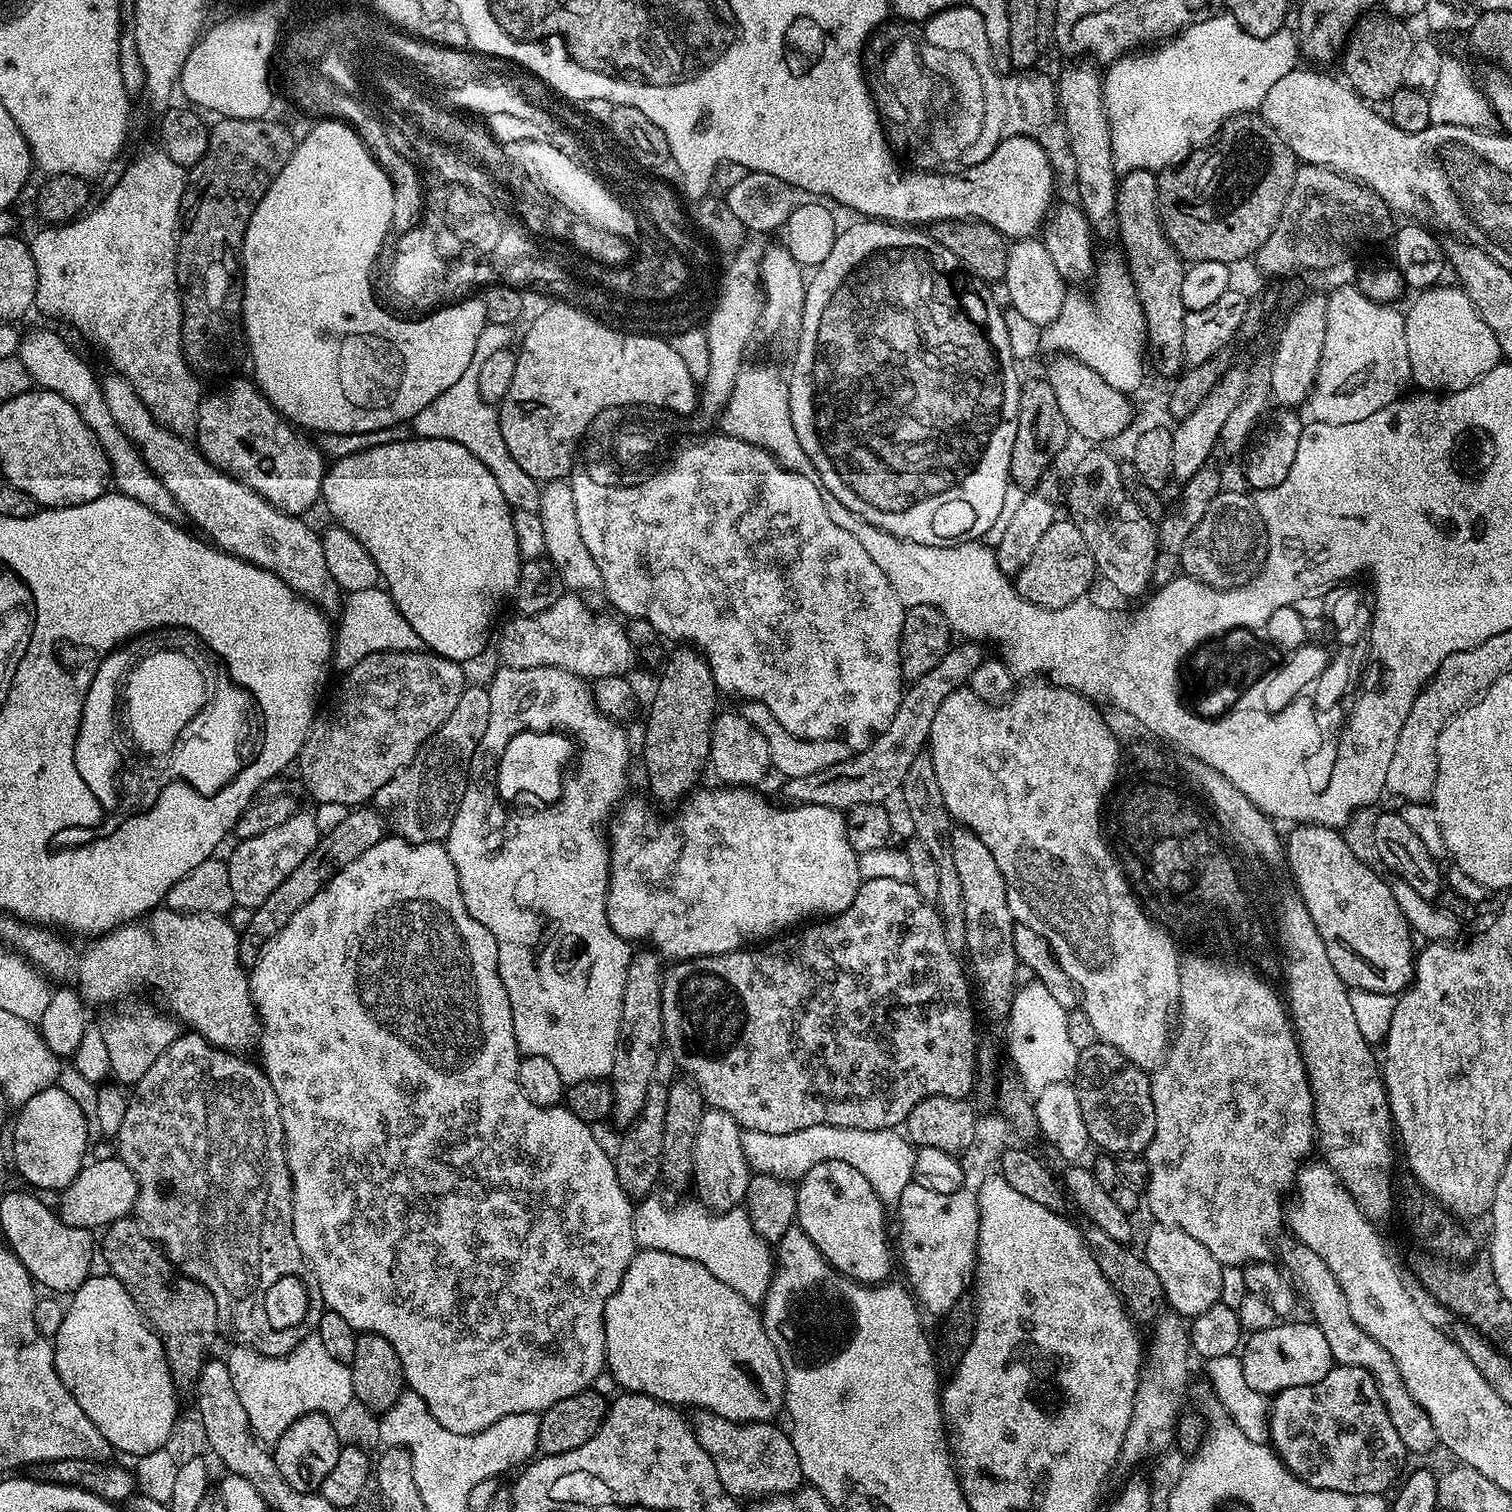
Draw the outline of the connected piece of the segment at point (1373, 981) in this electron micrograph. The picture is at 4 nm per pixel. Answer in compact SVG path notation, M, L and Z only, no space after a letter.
M1327 828L1320 832L1320 924L1316 929L1322 934L1326 954L1330 954L1330 962L1334 962L1334 970L1338 970L1338 978L1342 978L1345 986L1396 996L1403 993L1414 979L1414 933L1394 898L1391 883L1387 879L1384 881L1366 861L1356 857L1347 839L1341 844L1332 844L1328 836L1333 836L1336 831Z

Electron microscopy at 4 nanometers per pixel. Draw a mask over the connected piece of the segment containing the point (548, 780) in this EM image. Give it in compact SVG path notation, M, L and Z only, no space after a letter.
M559 730L514 734L498 752L496 790L500 794L501 801L509 802L508 800L516 800L519 796L533 796L534 799L544 803L541 805L555 804L564 790L566 773L573 760L573 741Z

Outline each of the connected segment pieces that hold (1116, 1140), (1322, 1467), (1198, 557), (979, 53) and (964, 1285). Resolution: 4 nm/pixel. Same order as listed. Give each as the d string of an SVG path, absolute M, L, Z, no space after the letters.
M1091 1043L1079 1049L1074 1077L1089 1141L1108 1154L1147 1153L1156 1125L1149 1073L1114 1046Z
M1336 1364L1322 1382L1275 1393L1270 1400L1268 1434L1280 1461L1315 1488L1379 1496L1402 1476L1406 1449L1390 1422L1376 1380L1365 1368Z
M1222 490L1210 502L1210 510L1202 514L1202 522L1186 538L1180 559L1183 575L1192 576L1211 588L1240 588L1263 569L1268 558L1268 531L1264 529L1264 519L1256 509L1255 499L1244 492Z
M965 6L959 10L945 11L943 16L938 16L930 24L928 36L933 43L948 49L964 50L973 59L982 78L983 92L990 94L990 110L994 110L991 114L1002 114L1002 139L1016 136L1034 139L1058 115L1058 106L1052 102L1052 95L1058 92L1057 81L1040 72L1041 69L1021 69L1019 72L1009 72L1010 74L1000 71L996 76L992 74L994 60L990 58L990 50L994 48L994 44L986 34L984 24L980 24L978 10Z
M910 1183L899 1190L896 1220L900 1223L900 1233L894 1236L898 1260L904 1263L904 1272L908 1275L906 1284L917 1305L925 1313L933 1312L936 1318L940 1318L969 1291L973 1283L980 1202L977 1193L968 1192L967 1187L959 1188L954 1194L938 1194L926 1186Z

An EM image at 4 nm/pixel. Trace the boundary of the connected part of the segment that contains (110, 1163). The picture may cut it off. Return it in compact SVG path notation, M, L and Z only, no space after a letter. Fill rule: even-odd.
M119 1158L112 1160L96 1160L85 1163L80 1173L60 1192L61 1202L58 1215L66 1226L103 1230L116 1220L125 1219L135 1209L138 1198L138 1182ZM97 1228L97 1229L96 1229Z

